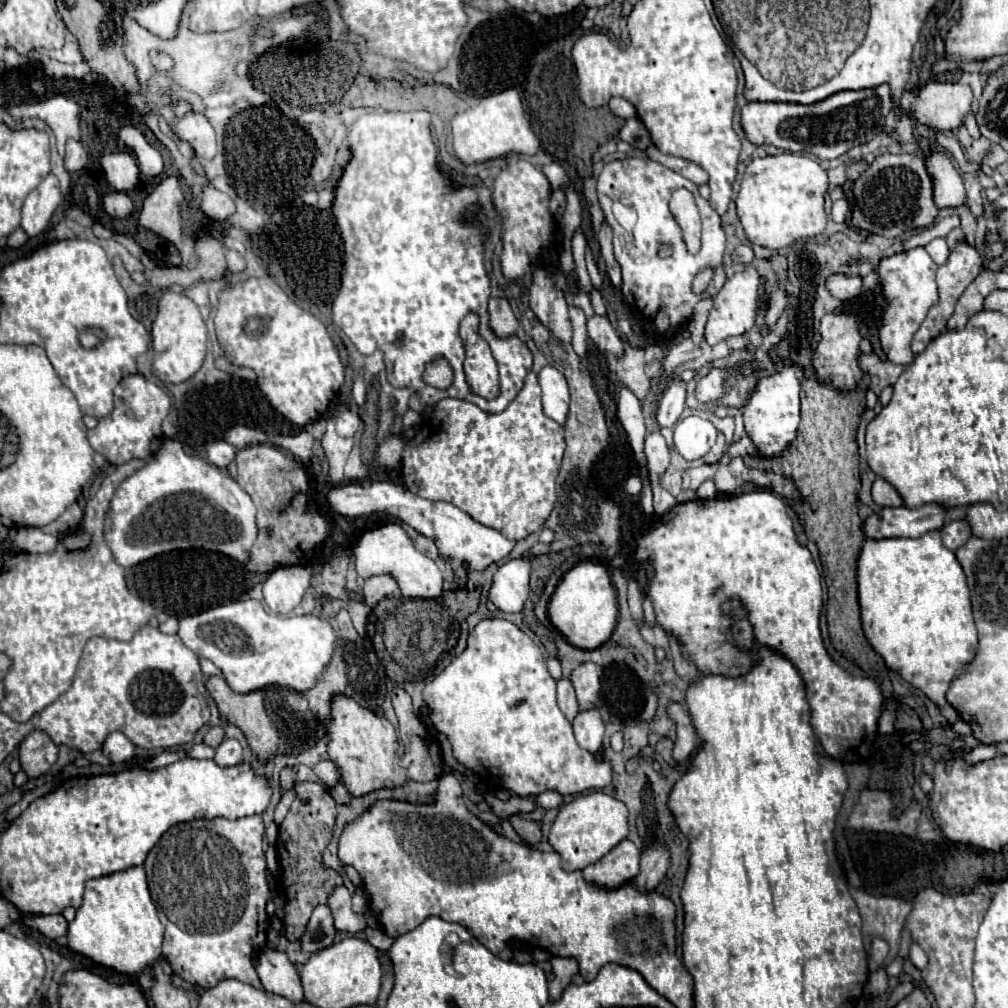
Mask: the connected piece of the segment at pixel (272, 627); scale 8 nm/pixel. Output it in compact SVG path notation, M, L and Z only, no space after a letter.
M254 599L232 601L196 615L178 617L178 635L184 645L196 655L210 659L222 671L228 685L238 693L248 693L266 685L284 685L296 691L308 691L310 687L314 687L322 669L328 665L334 645L340 639L340 633L318 615L300 615L286 619L276 613L268 613L264 605Z

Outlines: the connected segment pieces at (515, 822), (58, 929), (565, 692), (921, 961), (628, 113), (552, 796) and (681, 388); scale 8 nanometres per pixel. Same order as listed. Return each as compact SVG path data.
M512 815L512 817L510 817L510 823L512 823L514 831L516 831L528 845L538 845L538 843L540 843L542 831L540 831L540 825L538 825L536 821L522 819L520 815Z
M60 913L58 915L24 915L24 923L32 929L38 929L48 939L58 939L68 929L68 923Z
M562 677L558 679L558 705L564 711L564 715L572 721L574 715L578 713L578 701L576 701L576 693L574 693L574 685L570 679Z
M914 943L914 945L910 947L910 961L914 963L914 967L924 969L926 963L928 963L928 955L926 955L926 951L924 951L920 945Z
M614 97L614 99L610 99L610 109L612 109L612 113L614 115L618 115L618 117L622 117L622 119L630 119L630 117L636 117L636 109L634 109L634 105L632 103L628 103L626 99L622 99L622 97Z
M546 791L546 793L542 793L542 795L538 795L538 797L534 799L534 803L536 803L538 807L544 807L544 809L558 807L562 801L564 801L562 795L558 795L558 793L554 793L554 791Z
M672 381L656 415L660 427L672 427L678 421L678 417L684 411L684 399L686 399L686 383Z

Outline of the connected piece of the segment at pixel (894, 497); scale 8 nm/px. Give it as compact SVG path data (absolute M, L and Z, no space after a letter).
M876 479L874 481L872 499L880 507L900 507L902 505L902 497L898 495L898 491L884 479Z

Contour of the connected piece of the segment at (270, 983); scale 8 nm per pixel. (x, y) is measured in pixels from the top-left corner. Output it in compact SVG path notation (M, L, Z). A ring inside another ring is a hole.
M264 947L254 957L254 967L256 967L256 973L266 991L282 995L290 1001L304 999L300 977L284 951Z

